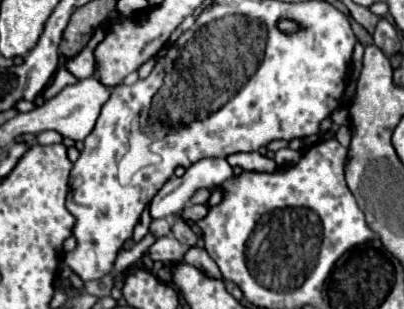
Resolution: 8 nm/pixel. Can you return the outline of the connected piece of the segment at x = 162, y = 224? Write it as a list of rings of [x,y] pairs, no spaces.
[[[161,218],[161,220],[153,220],[153,222],[151,222],[151,228],[149,228],[149,232],[151,232],[155,238],[161,238],[161,236],[167,236],[167,234],[171,234],[169,220],[165,220],[165,218]]]

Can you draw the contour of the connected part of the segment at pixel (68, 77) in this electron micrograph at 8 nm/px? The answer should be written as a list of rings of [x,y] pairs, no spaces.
[[[61,66],[59,70],[57,70],[57,74],[55,74],[55,78],[53,78],[53,82],[45,88],[45,92],[43,92],[43,96],[45,96],[45,100],[49,100],[49,98],[53,98],[53,96],[57,96],[65,86],[71,86],[71,84],[75,84],[77,82],[77,78],[65,68],[65,66]]]

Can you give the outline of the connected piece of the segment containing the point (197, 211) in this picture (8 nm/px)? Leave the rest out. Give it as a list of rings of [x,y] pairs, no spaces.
[[[189,204],[189,206],[185,206],[185,208],[181,210],[181,216],[183,216],[185,220],[199,222],[201,218],[205,218],[207,210],[209,210],[209,206],[207,206],[207,204]]]

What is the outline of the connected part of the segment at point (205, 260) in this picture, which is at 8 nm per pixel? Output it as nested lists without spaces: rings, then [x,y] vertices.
[[[191,246],[187,252],[185,252],[185,258],[183,258],[187,264],[193,264],[197,268],[201,268],[201,272],[205,272],[207,276],[213,276],[213,278],[221,278],[221,272],[217,268],[217,264],[211,260],[211,256],[205,252],[205,248],[199,248],[199,246]]]

